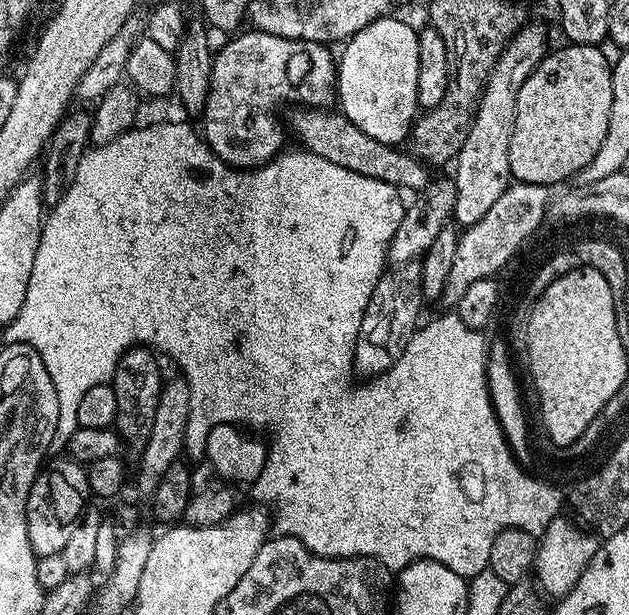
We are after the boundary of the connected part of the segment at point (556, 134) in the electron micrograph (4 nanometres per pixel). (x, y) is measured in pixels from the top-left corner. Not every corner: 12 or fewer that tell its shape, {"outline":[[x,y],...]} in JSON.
{"outline":[[549,51],[518,90],[510,170],[571,181],[610,122],[610,60]]}

